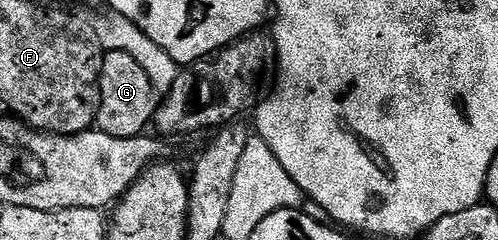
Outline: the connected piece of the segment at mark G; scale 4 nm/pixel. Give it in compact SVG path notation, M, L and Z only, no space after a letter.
M117 48L102 55L97 66L97 109L95 126L101 133L115 137L137 137L147 130L155 121L155 111L159 109L160 99L149 80L145 76L145 68L129 56L129 52L121 52Z

